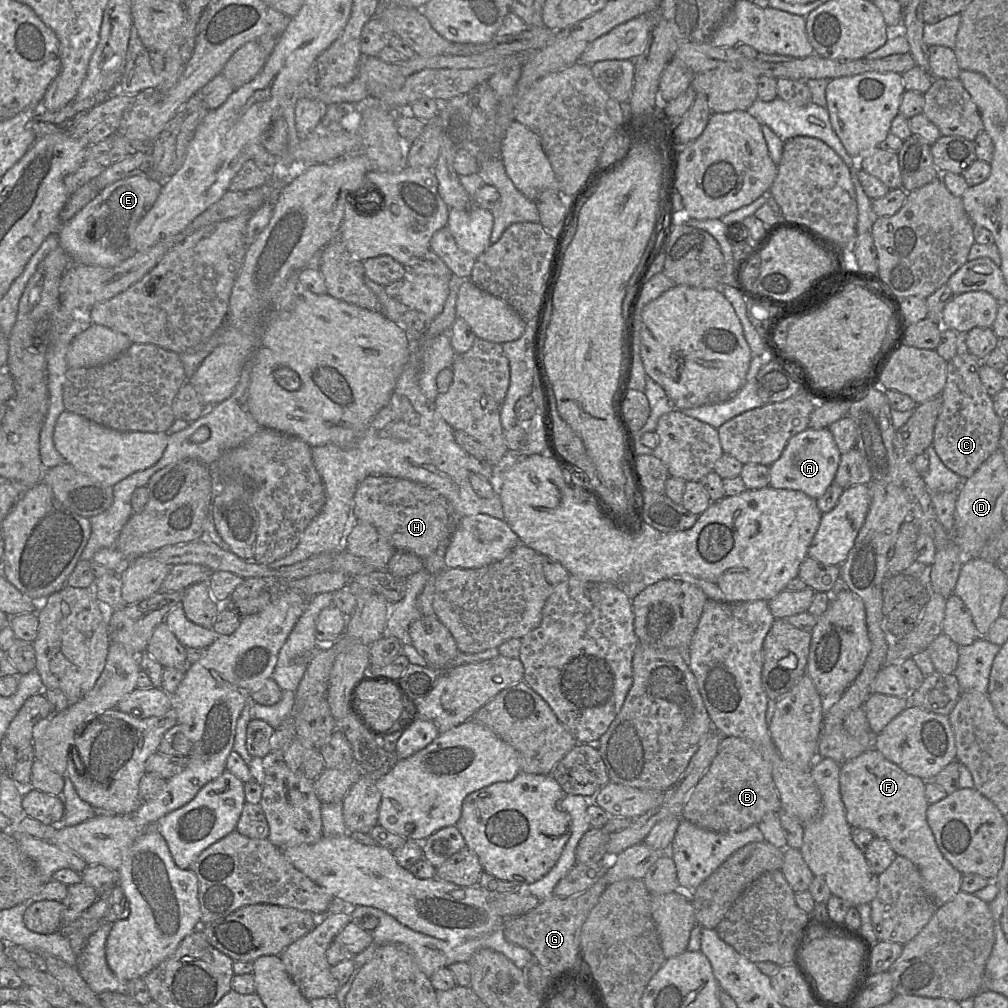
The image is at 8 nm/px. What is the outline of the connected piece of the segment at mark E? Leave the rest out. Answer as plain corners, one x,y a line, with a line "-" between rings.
135,175
100,191
59,230
59,244
69,254
71,262
110,268
133,257
137,253
135,229
156,202
162,187
163,183
149,176

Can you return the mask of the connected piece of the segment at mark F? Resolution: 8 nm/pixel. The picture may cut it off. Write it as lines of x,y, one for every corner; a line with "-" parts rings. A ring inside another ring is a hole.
874,747
843,763
840,767
841,797
850,826
871,831
875,837
886,840
897,855
909,859
918,868
926,892
933,902
940,907
961,891
963,874
943,856
927,822
929,803
925,798
926,782
917,776
906,773

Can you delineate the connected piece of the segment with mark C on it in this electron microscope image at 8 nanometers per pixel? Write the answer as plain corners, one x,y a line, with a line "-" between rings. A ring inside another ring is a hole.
959,352
947,362
947,380
941,393
942,405
934,429
932,445
938,457
949,470
964,480
999,449
1003,423
994,411
992,397
981,383
981,364
968,352

